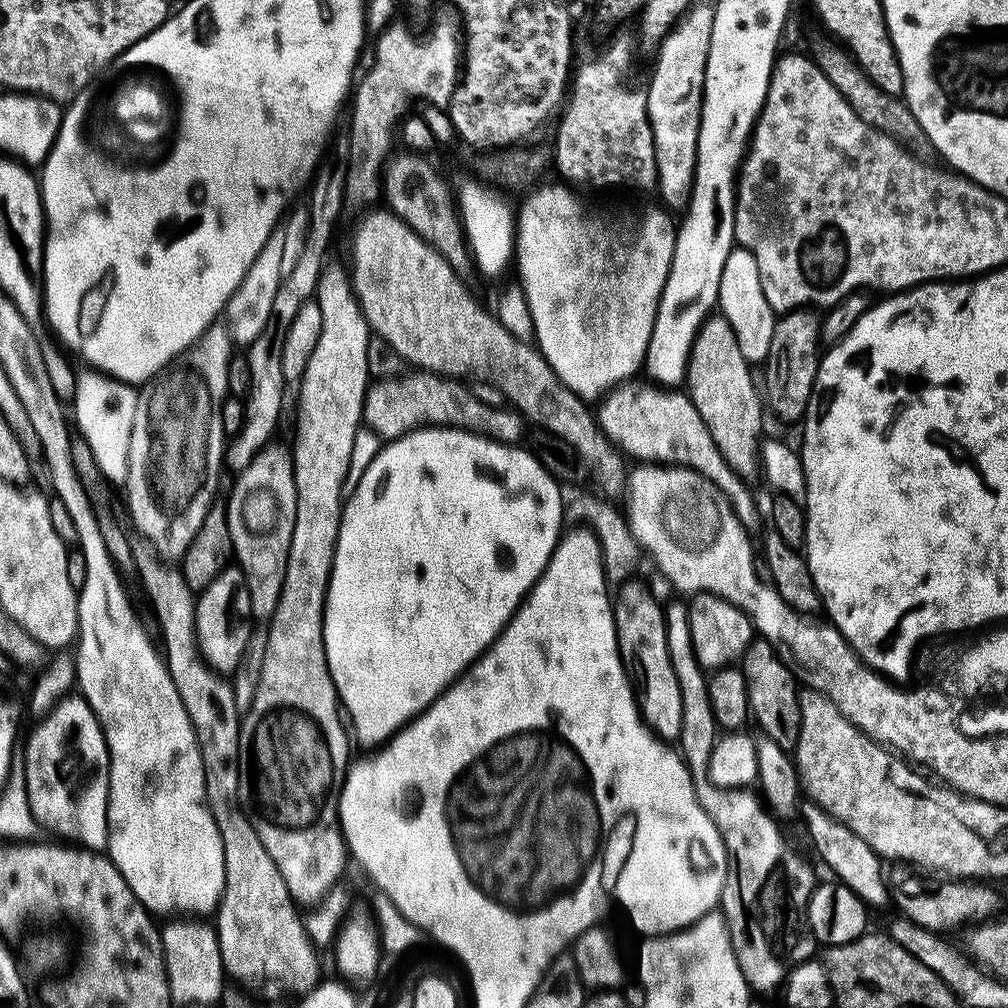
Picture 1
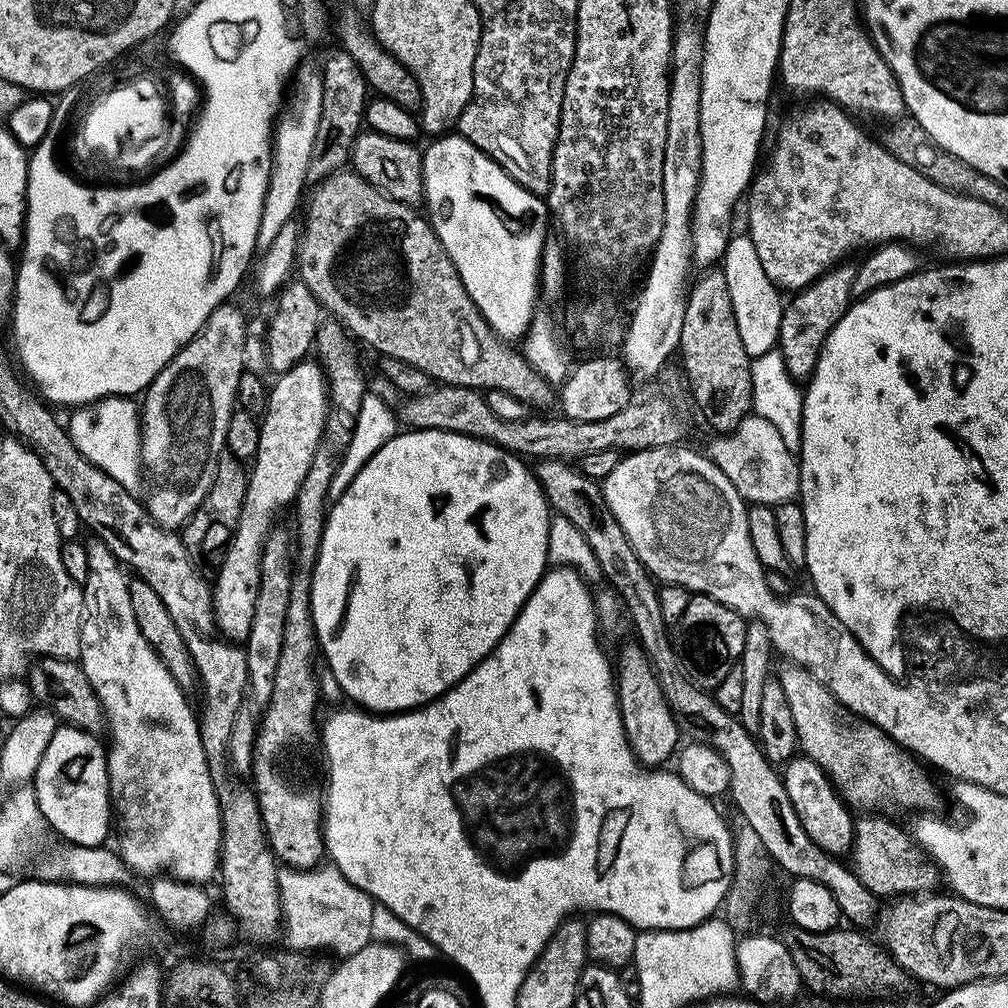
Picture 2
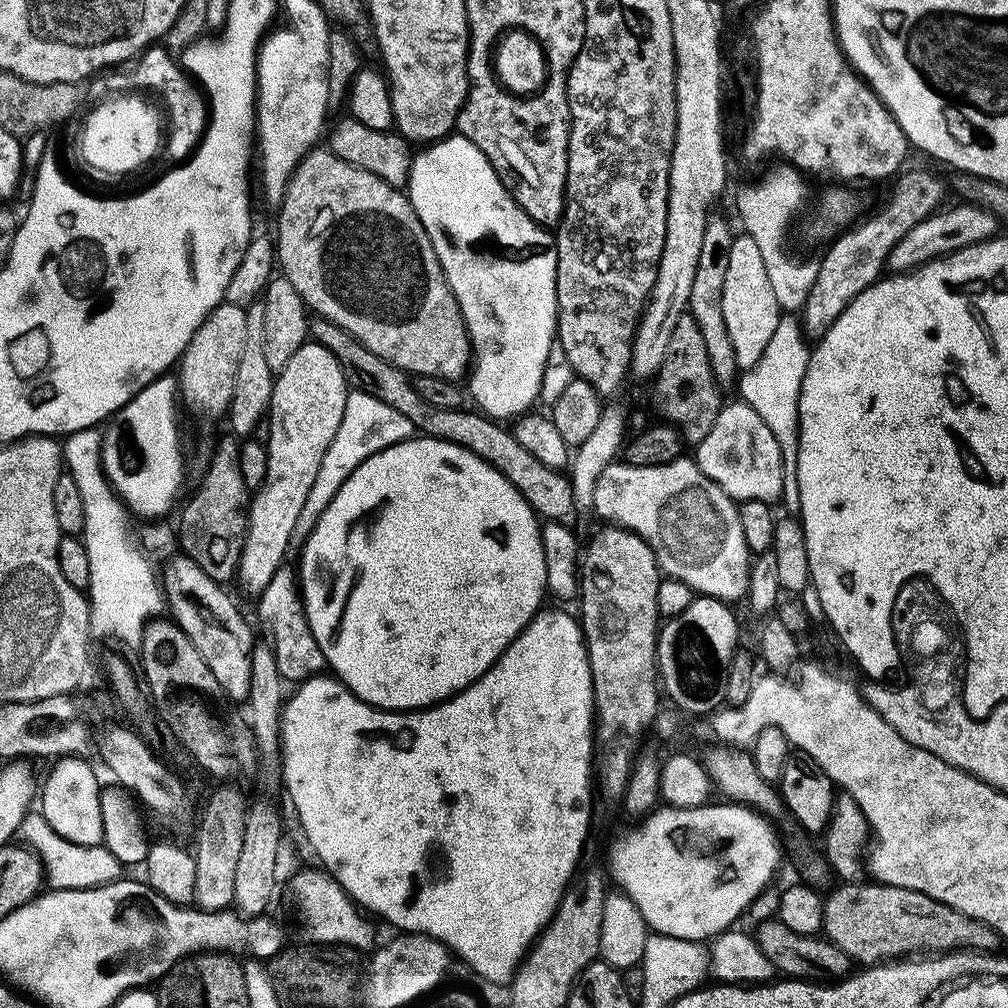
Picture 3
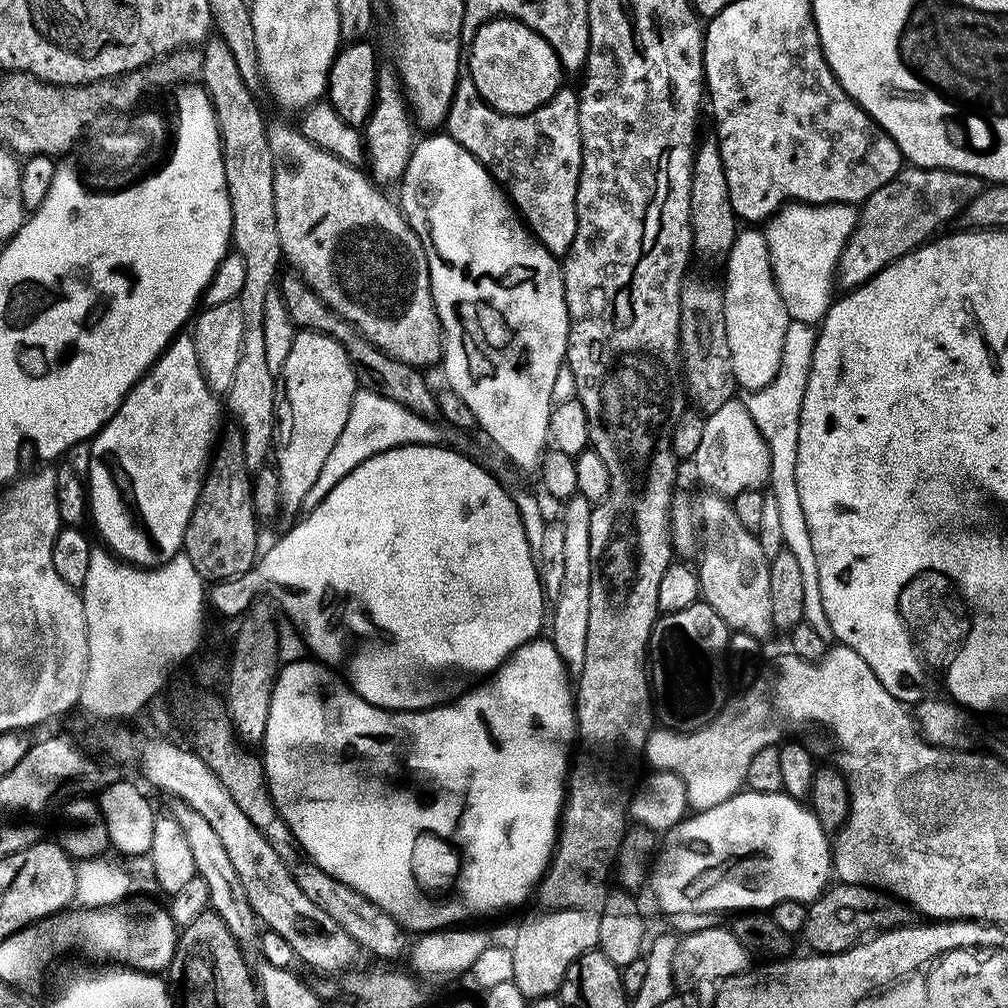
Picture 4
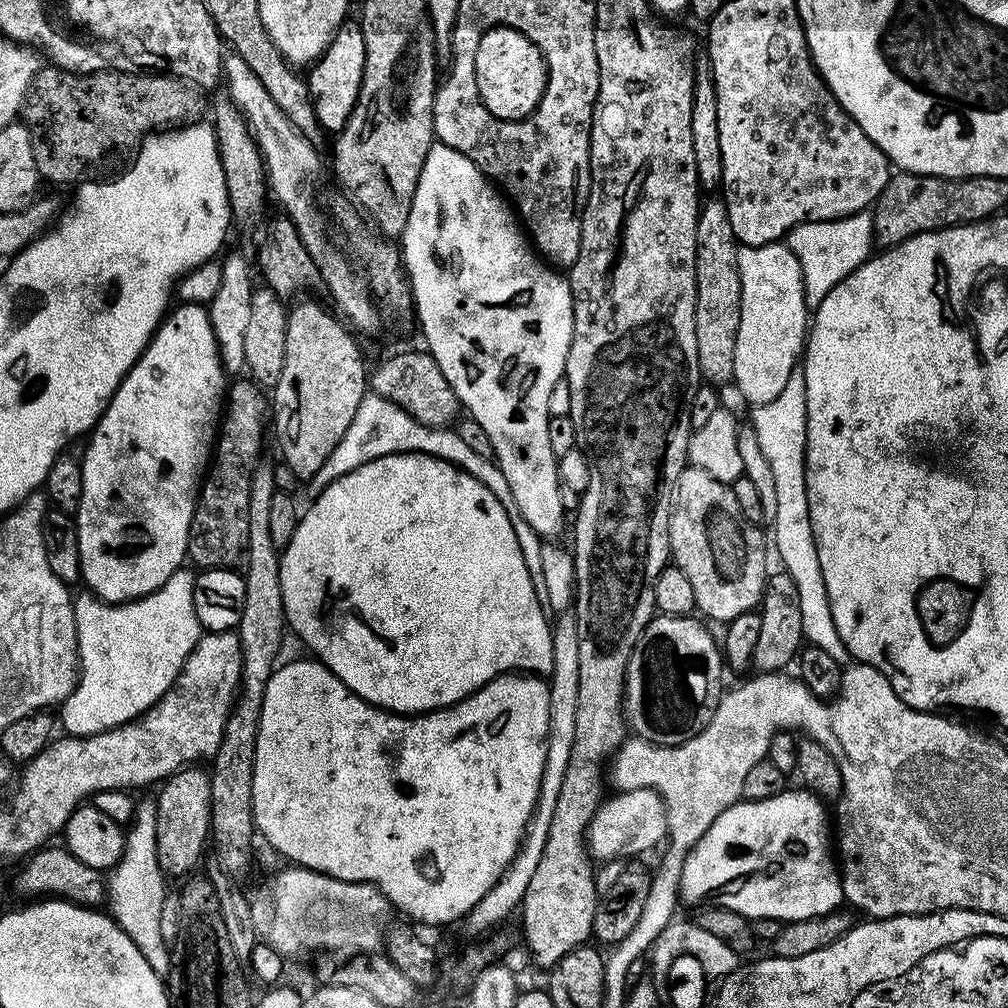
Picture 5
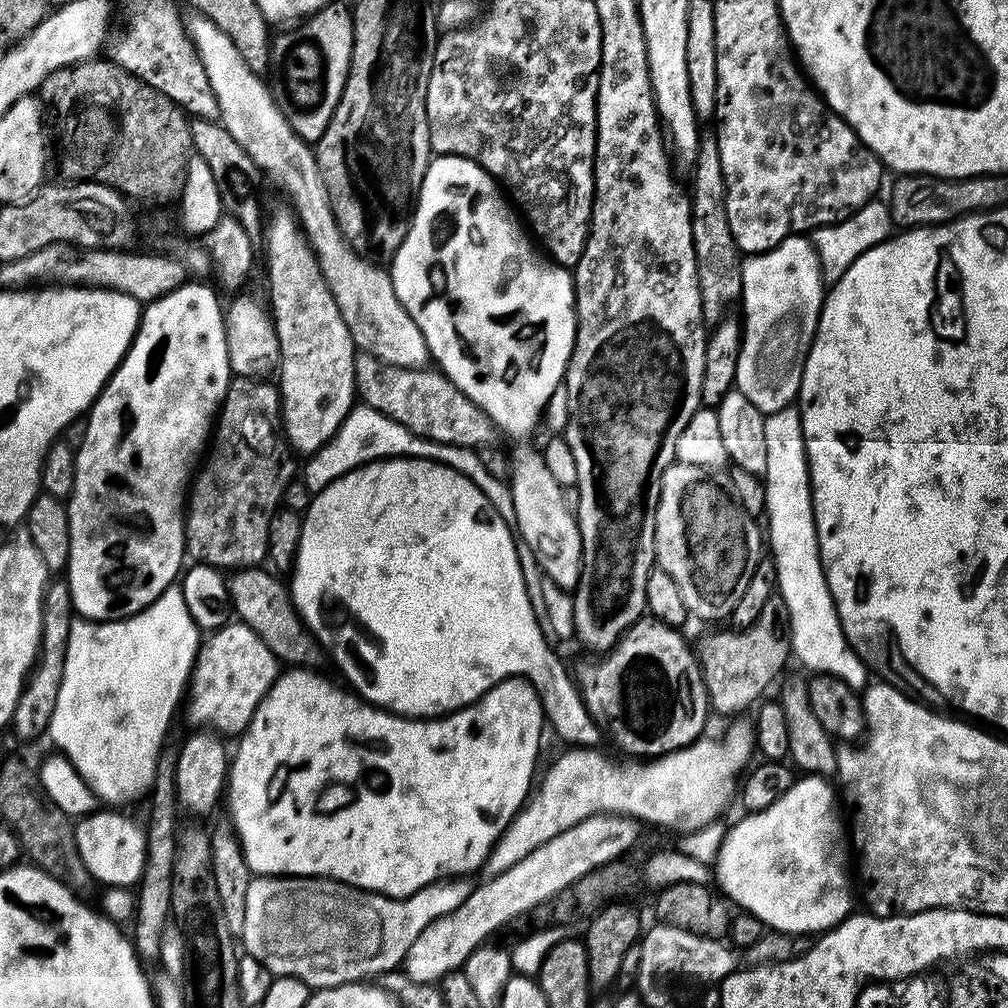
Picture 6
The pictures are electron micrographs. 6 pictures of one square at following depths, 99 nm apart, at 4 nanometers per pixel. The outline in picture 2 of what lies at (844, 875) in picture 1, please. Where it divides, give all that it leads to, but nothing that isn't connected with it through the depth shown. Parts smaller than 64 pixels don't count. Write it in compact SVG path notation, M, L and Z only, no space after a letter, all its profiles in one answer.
M797 754L783 765L782 775L786 794L794 805L794 814L798 814L798 822L802 822L802 830L806 830L810 839L831 856L840 858L851 853L852 836L856 832L854 816L853 813L848 813L849 805L824 768L809 756Z

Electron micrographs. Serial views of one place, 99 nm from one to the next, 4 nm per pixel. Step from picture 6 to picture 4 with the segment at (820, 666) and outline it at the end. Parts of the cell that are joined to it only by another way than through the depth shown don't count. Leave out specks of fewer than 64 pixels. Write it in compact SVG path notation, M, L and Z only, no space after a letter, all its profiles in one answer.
M789 320L786 326L786 342L783 343L782 348L782 362L778 366L778 374L774 376L774 382L756 392L747 393L743 397L743 402L769 448L770 490L774 494L774 498L778 498L778 523L782 525L784 546L786 551L794 554L794 558L797 559L798 566L802 570L802 583L804 583L806 597L804 620L810 626L814 626L814 630L818 630L818 634L823 640L831 641L833 634L830 618L826 618L826 606L822 606L822 590L818 586L818 561L814 559L814 545L810 542L810 530L806 530L806 514L802 514L802 501L798 498L798 478L794 478L794 470L798 466L798 426L802 414L802 398L806 398L806 382L810 382L810 366L814 358L817 335L817 329L813 325Z

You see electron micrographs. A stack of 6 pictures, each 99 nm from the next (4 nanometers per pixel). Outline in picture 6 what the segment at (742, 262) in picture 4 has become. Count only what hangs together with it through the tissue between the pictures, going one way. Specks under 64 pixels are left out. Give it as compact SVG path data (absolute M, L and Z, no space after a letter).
M804 234L785 236L784 241L774 246L769 252L758 252L749 255L742 263L742 335L740 352L737 354L735 387L746 398L752 392L760 392L760 352L764 352L764 340L768 340L768 332L772 332L772 324L780 320L780 316L788 316L788 312L796 312L796 308L812 308L812 312L820 312L826 295L826 277L820 266L820 255L816 252L811 239Z

